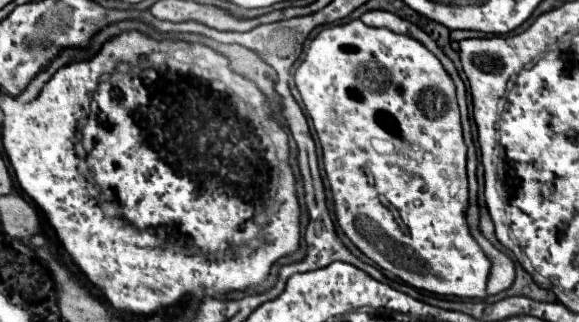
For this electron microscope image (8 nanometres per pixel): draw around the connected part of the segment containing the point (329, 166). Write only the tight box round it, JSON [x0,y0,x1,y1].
[294,20,490,298]

